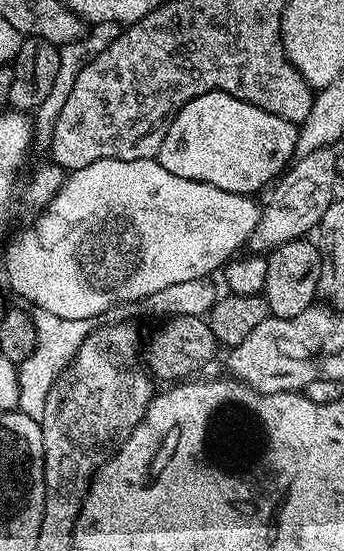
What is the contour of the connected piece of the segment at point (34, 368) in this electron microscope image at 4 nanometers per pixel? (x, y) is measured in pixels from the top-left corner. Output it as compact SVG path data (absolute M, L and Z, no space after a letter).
M35 307L32 311L35 326L34 351L18 366L19 374L19 411L27 417L40 420L45 416L46 399L56 381L67 371L76 357L82 342L89 336L92 324L86 319L61 318L48 310Z

